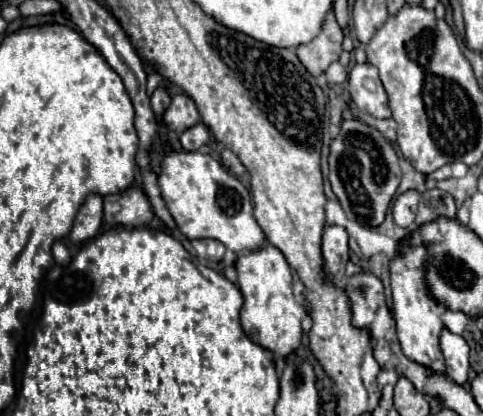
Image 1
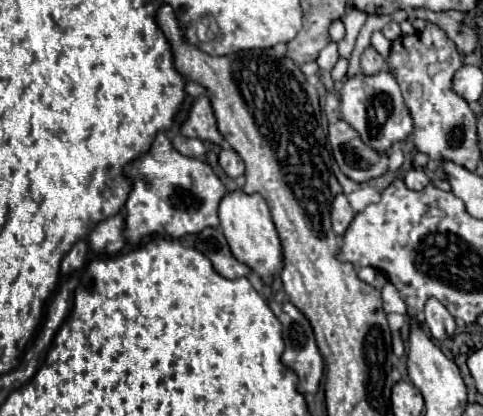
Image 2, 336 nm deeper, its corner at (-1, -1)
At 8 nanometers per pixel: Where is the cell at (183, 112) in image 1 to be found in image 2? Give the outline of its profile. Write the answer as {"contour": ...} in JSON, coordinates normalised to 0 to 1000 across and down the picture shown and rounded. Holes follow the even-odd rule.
{"contour":[[[416,228],[404,238],[387,291],[375,305],[375,320],[383,329],[404,329],[416,339],[437,339],[445,349],[453,349],[462,339],[453,310],[449,310],[449,286],[437,257],[437,243],[429,228]]]}

